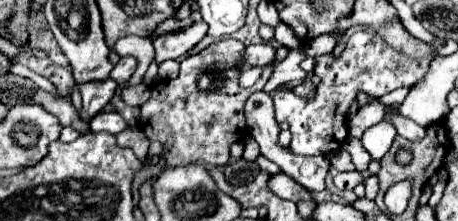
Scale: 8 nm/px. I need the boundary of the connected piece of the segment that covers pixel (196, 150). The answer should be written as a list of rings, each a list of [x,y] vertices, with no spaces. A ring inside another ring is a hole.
[[[226,39],[226,41],[218,41],[208,45],[204,51],[186,57],[184,61],[180,61],[180,75],[176,79],[160,79],[156,83],[150,85],[150,99],[140,107],[140,129],[146,135],[146,139],[158,141],[162,143],[162,157],[166,161],[164,169],[168,167],[180,167],[180,165],[192,165],[192,163],[206,163],[206,165],[216,165],[222,167],[228,163],[230,159],[230,145],[236,141],[242,141],[246,137],[246,119],[244,119],[244,101],[248,99],[248,95],[252,91],[258,91],[266,85],[266,81],[270,79],[272,71],[264,69],[260,79],[252,85],[252,87],[240,87],[240,61],[242,61],[242,53],[244,53],[246,45],[238,39]],[[204,73],[218,73],[216,81],[208,87],[208,91],[202,91],[198,87],[198,81]]]

